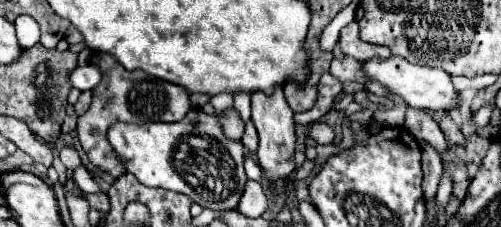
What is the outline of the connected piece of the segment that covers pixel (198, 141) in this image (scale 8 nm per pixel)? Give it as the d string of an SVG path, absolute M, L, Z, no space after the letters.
M191 109L177 123L115 123L107 137L127 165L127 171L143 185L183 193L205 209L237 209L247 183L243 169L243 143L229 139L215 115Z

